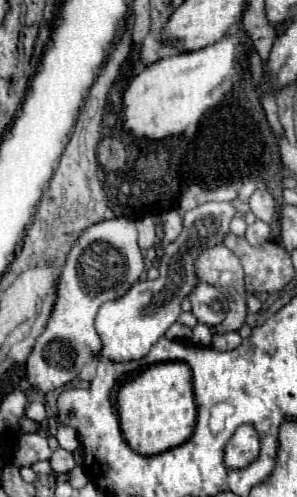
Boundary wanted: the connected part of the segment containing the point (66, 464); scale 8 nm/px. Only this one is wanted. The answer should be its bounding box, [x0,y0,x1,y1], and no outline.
[50,450,76,472]

